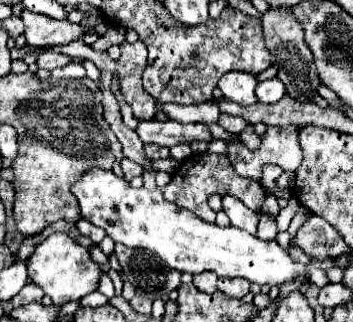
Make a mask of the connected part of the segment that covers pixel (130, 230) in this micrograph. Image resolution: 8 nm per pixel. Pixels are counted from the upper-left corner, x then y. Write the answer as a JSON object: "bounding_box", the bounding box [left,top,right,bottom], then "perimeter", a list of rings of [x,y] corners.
{"bounding_box":[71,169,307,287],"perimeter":[[[89,169],[77,183],[73,183],[71,193],[77,197],[81,215],[93,225],[107,231],[115,243],[127,247],[151,249],[169,267],[181,273],[203,273],[213,271],[219,277],[243,277],[259,287],[281,287],[297,277],[307,279],[307,265],[291,259],[291,255],[277,241],[263,241],[237,227],[219,227],[205,223],[197,215],[179,209],[175,203],[165,201],[161,189],[165,183],[157,185],[155,191],[133,189],[125,179],[119,179],[107,169]]]}

